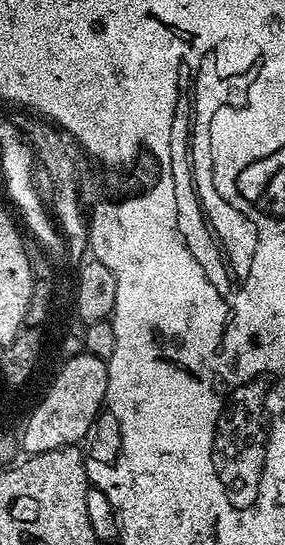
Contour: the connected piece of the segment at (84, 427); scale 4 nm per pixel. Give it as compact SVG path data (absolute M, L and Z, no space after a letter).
M80 351L55 371L50 382L52 393L48 394L44 405L39 407L39 412L32 416L28 434L22 439L25 453L28 454L76 446L91 433L96 418L104 407L108 362L89 352Z

